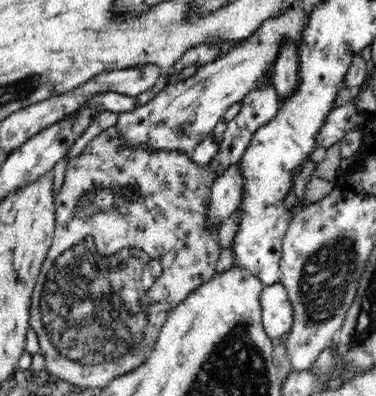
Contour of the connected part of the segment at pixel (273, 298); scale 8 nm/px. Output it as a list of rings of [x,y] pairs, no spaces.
[[[280,282],[264,286],[262,296],[262,324],[270,338],[280,338],[294,324],[294,307],[288,289]]]

